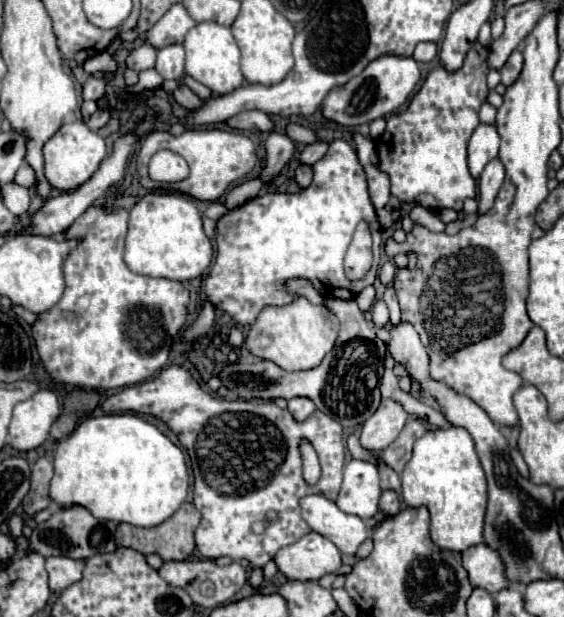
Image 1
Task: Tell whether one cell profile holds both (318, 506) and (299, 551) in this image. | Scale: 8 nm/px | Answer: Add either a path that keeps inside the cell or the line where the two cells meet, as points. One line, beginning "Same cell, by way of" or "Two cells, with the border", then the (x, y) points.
Two cells, with the border (311, 531), (320, 533), (322, 536), (328, 537), (328, 540), (331, 540), (336, 545), (336, 548), (339, 548), (341, 555), (345, 557)

